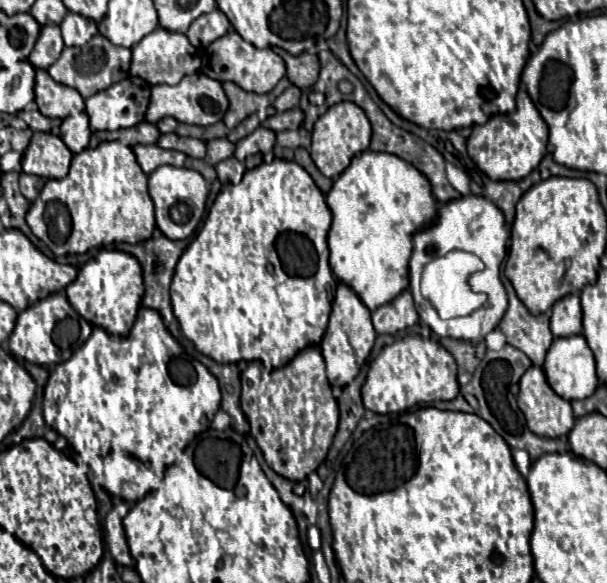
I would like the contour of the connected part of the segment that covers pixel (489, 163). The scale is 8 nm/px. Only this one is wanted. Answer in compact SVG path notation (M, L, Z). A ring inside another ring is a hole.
M526 90L516 96L516 110L510 114L496 114L486 124L474 126L468 138L468 154L490 178L526 178L546 154L548 126L540 118L536 106Z

